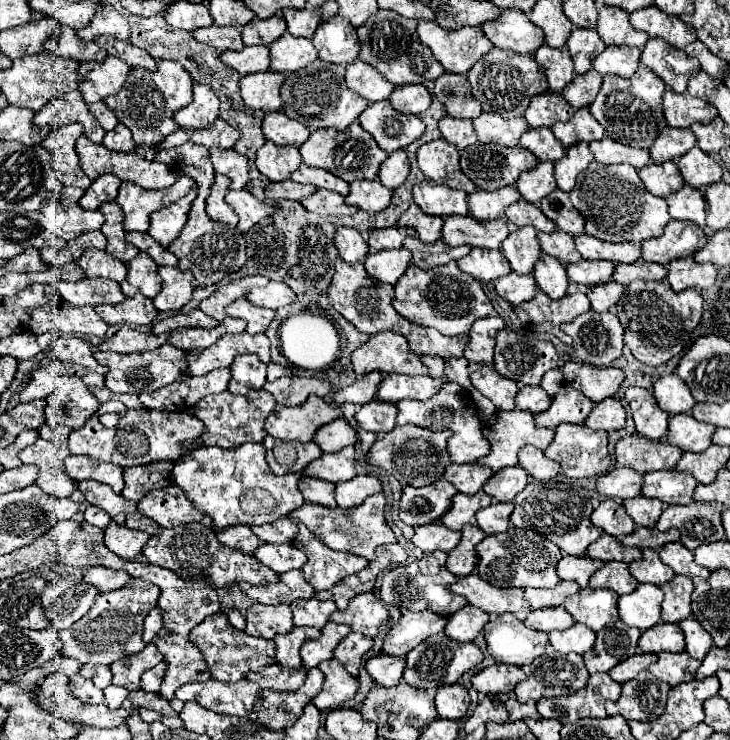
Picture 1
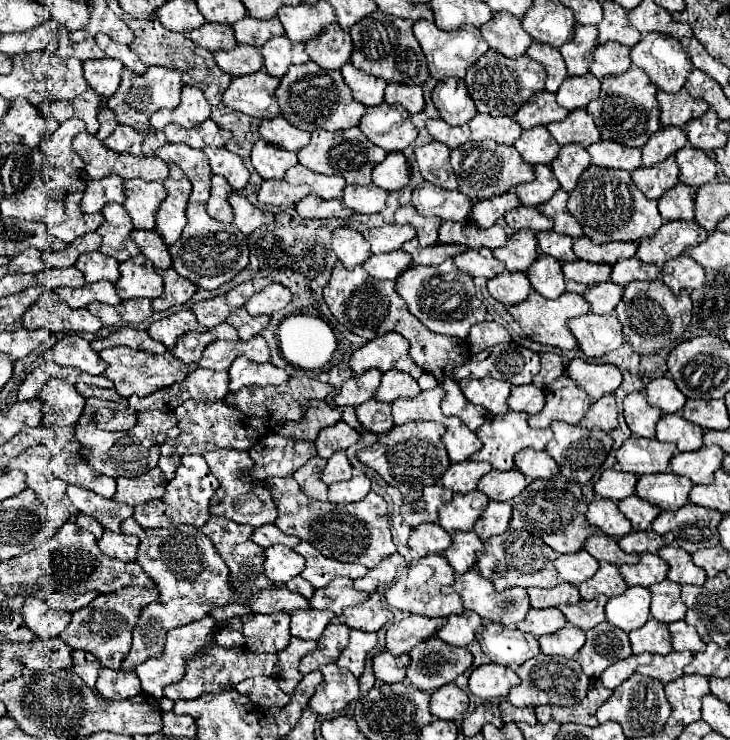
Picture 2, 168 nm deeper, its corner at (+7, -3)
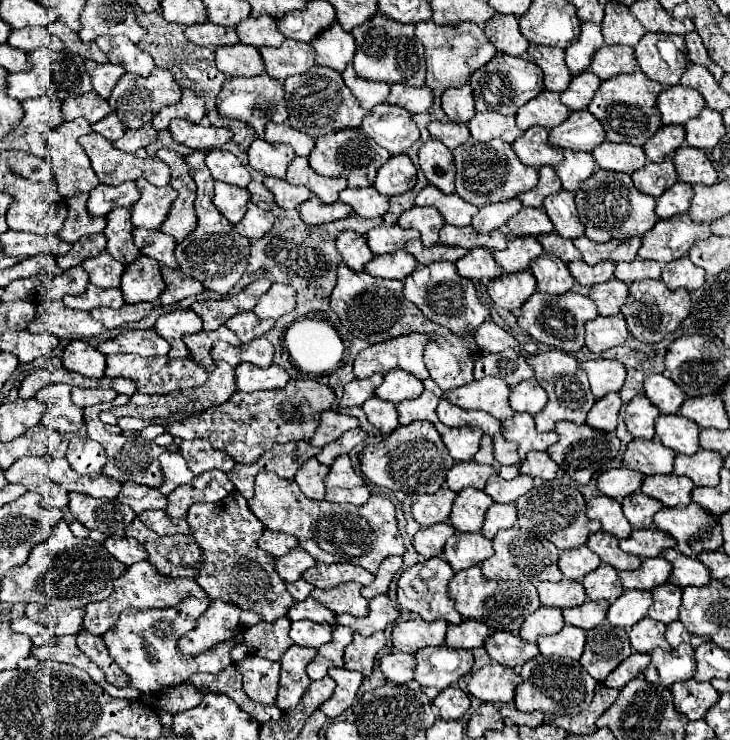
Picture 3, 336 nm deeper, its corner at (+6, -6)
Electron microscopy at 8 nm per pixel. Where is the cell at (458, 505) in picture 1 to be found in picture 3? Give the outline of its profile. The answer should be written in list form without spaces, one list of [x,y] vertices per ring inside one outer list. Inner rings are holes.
[[[472,487],[462,489],[458,497],[454,499],[452,513],[450,513],[450,525],[462,533],[480,531],[484,523],[484,515],[492,503],[494,503],[492,497],[488,497],[484,491],[478,491]]]

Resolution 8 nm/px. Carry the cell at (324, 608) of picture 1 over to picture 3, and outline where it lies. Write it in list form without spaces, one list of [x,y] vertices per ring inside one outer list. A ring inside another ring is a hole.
[[[294,621],[290,629],[290,637],[296,645],[318,649],[320,645],[332,639],[332,625],[312,623],[312,621]]]

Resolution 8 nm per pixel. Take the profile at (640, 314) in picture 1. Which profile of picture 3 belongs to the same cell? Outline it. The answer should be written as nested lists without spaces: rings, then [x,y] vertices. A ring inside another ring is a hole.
[[[642,279],[630,285],[628,299],[620,313],[628,323],[628,331],[642,343],[660,343],[666,335],[674,333],[690,313],[690,293],[686,289],[670,291],[662,279]]]

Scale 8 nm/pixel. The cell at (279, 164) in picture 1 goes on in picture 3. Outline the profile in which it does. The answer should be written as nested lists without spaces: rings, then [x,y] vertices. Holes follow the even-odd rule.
[[[264,139],[252,141],[248,149],[248,165],[264,175],[272,175],[278,179],[286,177],[288,165],[294,159],[294,151],[288,145],[282,143],[268,143]]]

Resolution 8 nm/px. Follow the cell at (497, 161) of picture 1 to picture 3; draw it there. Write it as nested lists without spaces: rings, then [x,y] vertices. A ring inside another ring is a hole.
[[[470,137],[464,145],[456,147],[452,151],[452,155],[454,155],[454,163],[456,163],[456,193],[464,201],[468,201],[476,207],[484,207],[486,203],[508,201],[508,199],[516,197],[518,193],[534,189],[534,185],[538,183],[538,169],[524,165],[516,157],[514,149],[500,139],[480,143]]]

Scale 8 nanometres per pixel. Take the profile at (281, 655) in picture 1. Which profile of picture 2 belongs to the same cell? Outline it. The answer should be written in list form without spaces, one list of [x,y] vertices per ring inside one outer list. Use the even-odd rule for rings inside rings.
[[[291,638],[289,646],[285,650],[279,652],[279,662],[275,666],[275,682],[279,684],[279,688],[285,692],[285,694],[293,694],[293,690],[297,688],[297,684],[301,682],[301,672],[299,672],[299,660],[313,652],[317,646],[317,642],[313,640],[301,640],[301,638]]]

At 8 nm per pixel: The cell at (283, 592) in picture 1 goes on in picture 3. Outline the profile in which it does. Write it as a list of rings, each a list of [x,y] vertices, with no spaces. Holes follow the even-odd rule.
[[[298,579],[298,581],[294,581],[294,583],[288,583],[286,589],[288,589],[288,593],[290,593],[296,601],[304,601],[306,597],[310,597],[310,591],[314,589],[314,585],[306,583],[304,579]]]

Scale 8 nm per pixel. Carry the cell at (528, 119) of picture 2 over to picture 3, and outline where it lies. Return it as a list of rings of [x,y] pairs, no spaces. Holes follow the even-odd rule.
[[[544,89],[540,95],[536,95],[524,107],[518,109],[516,123],[522,131],[526,131],[534,125],[552,129],[554,125],[560,125],[562,121],[566,121],[568,115],[570,115],[570,111],[566,105],[562,105],[560,93]]]

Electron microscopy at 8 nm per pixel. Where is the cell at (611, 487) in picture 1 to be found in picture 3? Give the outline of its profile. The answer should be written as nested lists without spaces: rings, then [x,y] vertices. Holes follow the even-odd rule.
[[[628,467],[610,469],[598,477],[598,489],[606,497],[622,501],[626,495],[632,495],[634,491],[640,489],[642,477],[644,477],[642,473]]]

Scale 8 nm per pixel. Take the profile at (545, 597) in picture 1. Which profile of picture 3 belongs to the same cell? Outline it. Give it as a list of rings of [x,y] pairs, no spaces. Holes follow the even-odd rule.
[[[562,579],[560,583],[548,583],[548,581],[540,583],[538,597],[540,597],[542,605],[558,607],[558,609],[578,607],[586,601],[586,593],[584,593],[582,583],[568,581],[568,579]]]

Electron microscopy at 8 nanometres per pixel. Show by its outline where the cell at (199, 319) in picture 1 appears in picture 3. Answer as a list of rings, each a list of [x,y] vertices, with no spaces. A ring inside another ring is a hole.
[[[178,309],[172,311],[168,315],[162,315],[156,325],[154,331],[160,333],[160,337],[164,337],[170,343],[170,357],[188,357],[188,349],[182,341],[182,337],[186,333],[200,333],[202,331],[202,319],[192,311],[192,309]]]

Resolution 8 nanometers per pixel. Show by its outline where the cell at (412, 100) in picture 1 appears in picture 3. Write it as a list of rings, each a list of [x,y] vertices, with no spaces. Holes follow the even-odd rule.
[[[396,83],[396,85],[390,87],[388,103],[408,109],[412,115],[414,113],[424,113],[432,107],[432,91],[428,87],[418,87],[416,89],[416,87]]]

